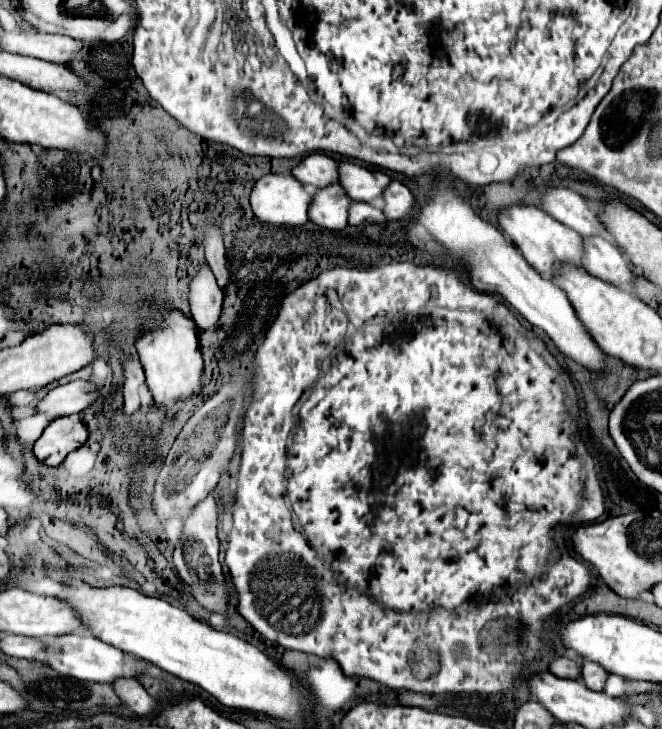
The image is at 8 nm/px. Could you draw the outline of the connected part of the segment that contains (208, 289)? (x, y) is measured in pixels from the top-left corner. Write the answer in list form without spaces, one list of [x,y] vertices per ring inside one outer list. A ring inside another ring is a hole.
[[[205,266],[197,272],[197,276],[191,282],[191,314],[199,328],[209,330],[215,328],[221,318],[221,306],[223,306],[223,290],[217,288],[213,272]]]

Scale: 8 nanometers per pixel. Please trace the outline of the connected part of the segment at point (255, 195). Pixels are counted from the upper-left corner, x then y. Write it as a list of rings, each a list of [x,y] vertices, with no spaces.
[[[267,174],[257,180],[251,192],[253,214],[267,224],[305,226],[313,194],[295,178]]]

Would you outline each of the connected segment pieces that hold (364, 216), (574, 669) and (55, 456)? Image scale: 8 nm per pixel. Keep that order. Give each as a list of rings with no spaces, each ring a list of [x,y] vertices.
[[[353,202],[351,212],[349,212],[349,224],[359,226],[359,224],[383,224],[387,222],[385,214],[371,204],[365,202]]]
[[[557,658],[549,664],[549,670],[559,676],[559,678],[569,678],[569,680],[579,680],[581,678],[581,664],[569,660],[569,658]]]
[[[79,418],[53,420],[41,438],[35,442],[33,452],[39,462],[47,466],[59,466],[67,454],[81,448],[89,438],[87,424]]]

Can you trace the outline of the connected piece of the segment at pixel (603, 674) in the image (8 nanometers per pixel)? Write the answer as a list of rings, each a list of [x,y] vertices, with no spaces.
[[[583,662],[583,682],[587,684],[587,688],[591,690],[603,690],[605,682],[609,678],[609,672],[597,664],[597,662]]]

